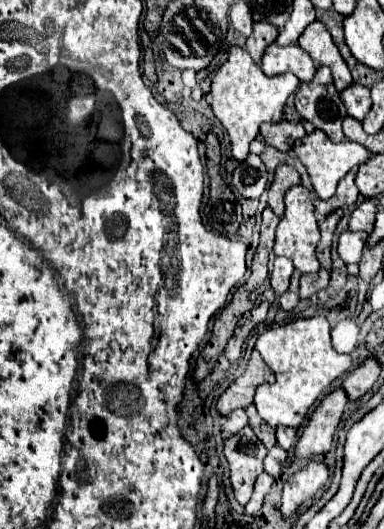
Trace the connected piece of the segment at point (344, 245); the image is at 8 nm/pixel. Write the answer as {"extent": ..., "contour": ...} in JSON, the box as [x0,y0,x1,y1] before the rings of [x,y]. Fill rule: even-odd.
{"extent":[338,231,368,263],"contour":[[[344,231],[338,241],[338,255],[344,263],[360,263],[362,251],[366,247],[368,233],[366,231]]]}

